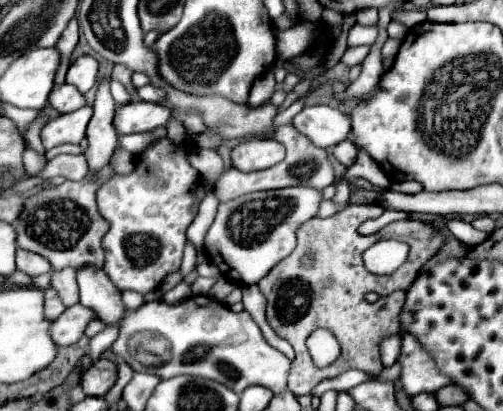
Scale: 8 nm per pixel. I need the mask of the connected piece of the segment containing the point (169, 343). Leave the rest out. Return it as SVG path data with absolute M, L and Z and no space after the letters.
M85 266L77 272L79 302L95 310L97 318L105 326L117 326L119 338L111 350L123 358L133 372L155 374L161 380L173 376L199 376L225 384L241 394L247 386L261 384L273 392L287 390L287 372L291 362L273 350L261 336L259 326L251 314L231 312L225 304L211 296L191 296L175 306L155 300L143 304L139 310L127 310L121 300L121 292L107 278L103 270Z

